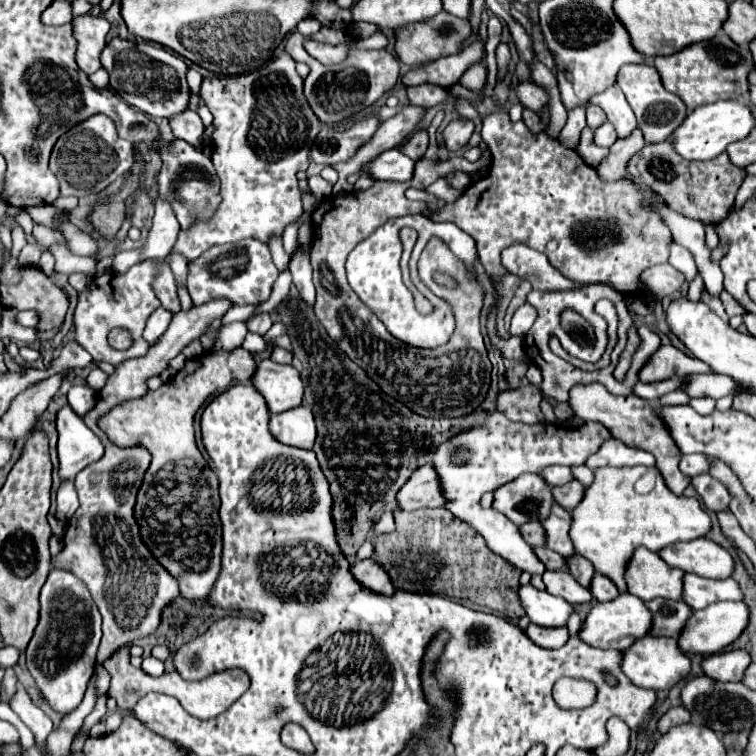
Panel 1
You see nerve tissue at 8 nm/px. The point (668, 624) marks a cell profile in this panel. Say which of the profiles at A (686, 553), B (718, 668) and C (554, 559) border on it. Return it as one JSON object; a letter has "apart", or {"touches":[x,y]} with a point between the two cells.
{"A":"apart","B":"apart","C":"apart"}

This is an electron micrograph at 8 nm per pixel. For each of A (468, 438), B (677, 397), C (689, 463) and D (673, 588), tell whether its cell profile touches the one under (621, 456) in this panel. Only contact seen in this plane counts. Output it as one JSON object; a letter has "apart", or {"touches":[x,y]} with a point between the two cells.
{"A":{"touches":[597,450]},"B":"apart","C":"apart","D":"apart"}

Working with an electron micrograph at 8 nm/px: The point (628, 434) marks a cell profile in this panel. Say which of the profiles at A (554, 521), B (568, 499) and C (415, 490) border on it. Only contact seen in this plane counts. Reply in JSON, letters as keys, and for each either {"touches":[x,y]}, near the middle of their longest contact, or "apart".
{"A":"apart","B":"apart","C":"apart"}

